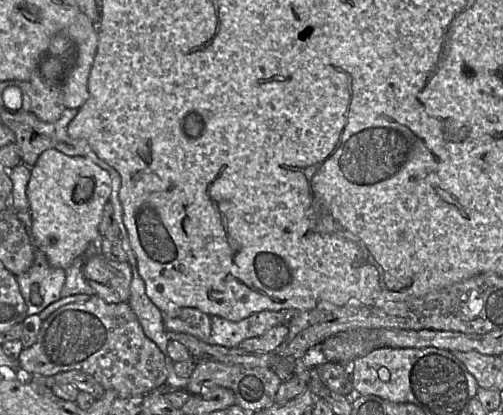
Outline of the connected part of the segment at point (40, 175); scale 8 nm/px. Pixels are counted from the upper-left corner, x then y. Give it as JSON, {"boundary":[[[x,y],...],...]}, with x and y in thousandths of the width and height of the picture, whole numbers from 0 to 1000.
{"boundary":[[[89,361],[62,405],[54,448],[64,557],[95,634],[131,651],[197,566],[205,504],[217,484],[221,431],[213,412],[177,381],[133,376],[115,361]]]}

